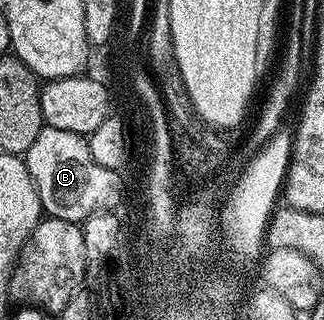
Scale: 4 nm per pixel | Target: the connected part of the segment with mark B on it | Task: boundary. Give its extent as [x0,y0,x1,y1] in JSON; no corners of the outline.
[25,126,121,222]

